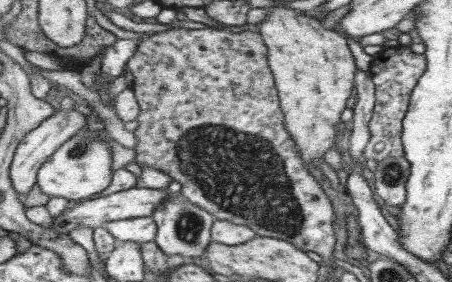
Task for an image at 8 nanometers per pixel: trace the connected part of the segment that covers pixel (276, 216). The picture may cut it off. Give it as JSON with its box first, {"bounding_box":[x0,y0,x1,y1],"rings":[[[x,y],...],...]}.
{"bounding_box":[127,26,336,265],"rings":[[[205,26],[204,30],[180,28],[151,33],[148,34],[148,38],[144,38],[136,46],[133,56],[127,61],[127,67],[134,76],[134,82],[130,86],[134,91],[138,105],[140,105],[140,113],[137,116],[138,128],[133,132],[137,138],[137,145],[134,148],[136,152],[134,162],[137,165],[142,169],[148,167],[159,170],[167,174],[173,181],[179,182],[181,184],[181,195],[213,214],[216,219],[248,226],[258,237],[277,238],[291,242],[300,250],[311,250],[320,255],[326,264],[335,265],[332,261],[334,258],[332,252],[334,252],[336,237],[332,224],[335,220],[334,210],[336,208],[317,183],[317,180],[310,175],[309,170],[306,170],[306,167],[302,164],[299,148],[291,139],[291,134],[285,130],[284,113],[280,108],[275,80],[268,65],[268,50],[260,34],[255,34],[247,29],[241,34],[234,34],[234,32],[215,30],[208,26]]]}

